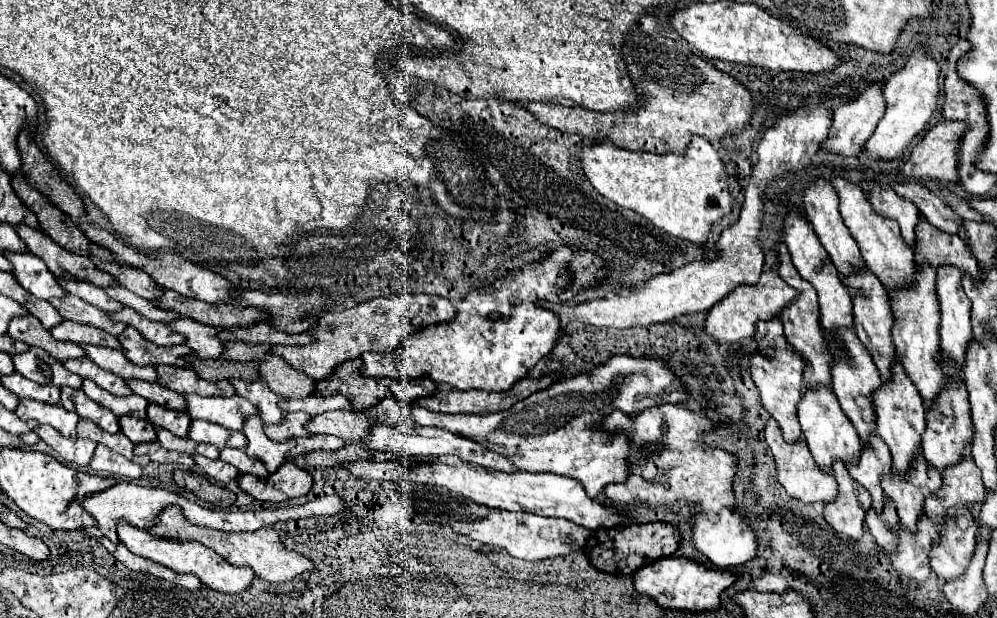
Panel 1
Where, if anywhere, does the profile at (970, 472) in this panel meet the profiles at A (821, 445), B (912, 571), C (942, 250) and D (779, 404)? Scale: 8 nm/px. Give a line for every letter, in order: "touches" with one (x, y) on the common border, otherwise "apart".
A: apart
B: touches (932, 521)
C: apart
D: apart

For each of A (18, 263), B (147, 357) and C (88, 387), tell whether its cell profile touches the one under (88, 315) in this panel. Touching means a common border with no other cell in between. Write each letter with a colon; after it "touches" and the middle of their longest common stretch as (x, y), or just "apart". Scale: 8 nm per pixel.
A: touches (57, 296)
B: touches (122, 331)
C: apart

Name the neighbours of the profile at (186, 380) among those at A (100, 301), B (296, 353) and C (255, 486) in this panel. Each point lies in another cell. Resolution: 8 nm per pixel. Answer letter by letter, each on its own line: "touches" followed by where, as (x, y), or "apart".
A: apart
B: apart
C: apart

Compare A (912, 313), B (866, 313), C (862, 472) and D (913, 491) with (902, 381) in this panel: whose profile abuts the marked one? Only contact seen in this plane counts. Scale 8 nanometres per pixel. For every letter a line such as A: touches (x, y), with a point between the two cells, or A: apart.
A: touches (912, 383)
B: touches (891, 373)
C: touches (888, 449)
D: touches (908, 468)

